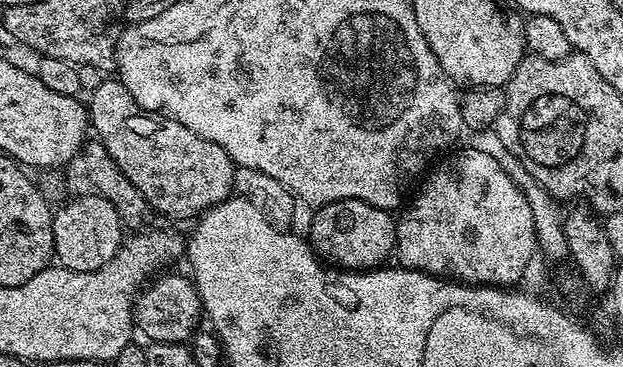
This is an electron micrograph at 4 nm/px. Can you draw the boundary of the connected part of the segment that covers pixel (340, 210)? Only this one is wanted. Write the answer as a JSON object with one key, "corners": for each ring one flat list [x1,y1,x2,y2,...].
{"corners":[[359,199,327,203,316,210,307,240,322,261,338,269,368,270,384,266,397,244,397,221,388,209,371,207]]}

